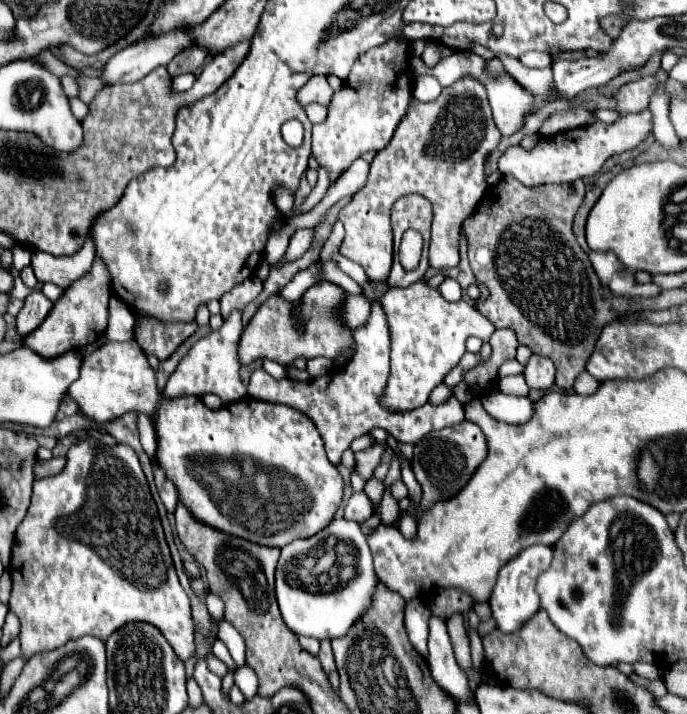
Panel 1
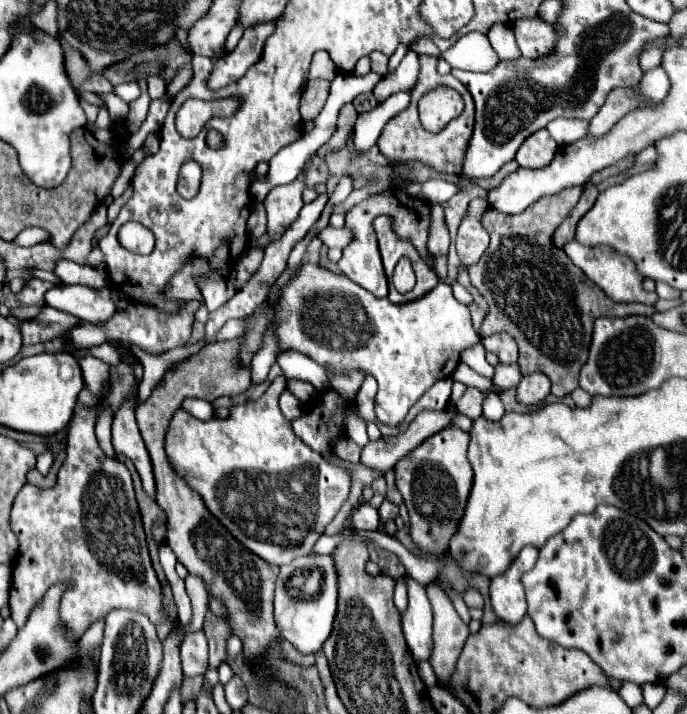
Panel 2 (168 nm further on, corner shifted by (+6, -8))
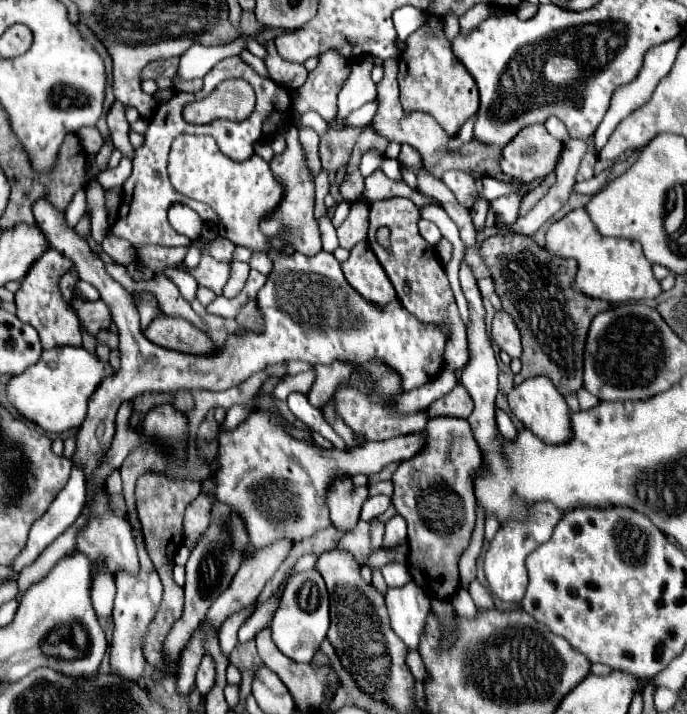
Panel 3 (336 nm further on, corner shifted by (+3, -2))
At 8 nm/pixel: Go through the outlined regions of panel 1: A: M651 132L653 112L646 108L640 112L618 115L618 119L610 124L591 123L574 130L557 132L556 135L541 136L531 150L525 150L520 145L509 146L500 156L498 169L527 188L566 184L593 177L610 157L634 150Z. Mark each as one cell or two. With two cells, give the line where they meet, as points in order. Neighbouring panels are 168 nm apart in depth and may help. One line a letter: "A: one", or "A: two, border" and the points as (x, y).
A: one

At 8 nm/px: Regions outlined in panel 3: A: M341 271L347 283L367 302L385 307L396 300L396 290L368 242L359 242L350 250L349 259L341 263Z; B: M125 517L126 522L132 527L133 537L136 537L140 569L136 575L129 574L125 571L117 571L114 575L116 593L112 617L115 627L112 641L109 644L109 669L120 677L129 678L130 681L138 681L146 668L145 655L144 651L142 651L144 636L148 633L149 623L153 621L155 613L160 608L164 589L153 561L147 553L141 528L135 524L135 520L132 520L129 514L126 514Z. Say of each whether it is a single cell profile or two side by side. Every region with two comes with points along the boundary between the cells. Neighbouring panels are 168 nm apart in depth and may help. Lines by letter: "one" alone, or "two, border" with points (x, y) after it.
A: one
B: one

